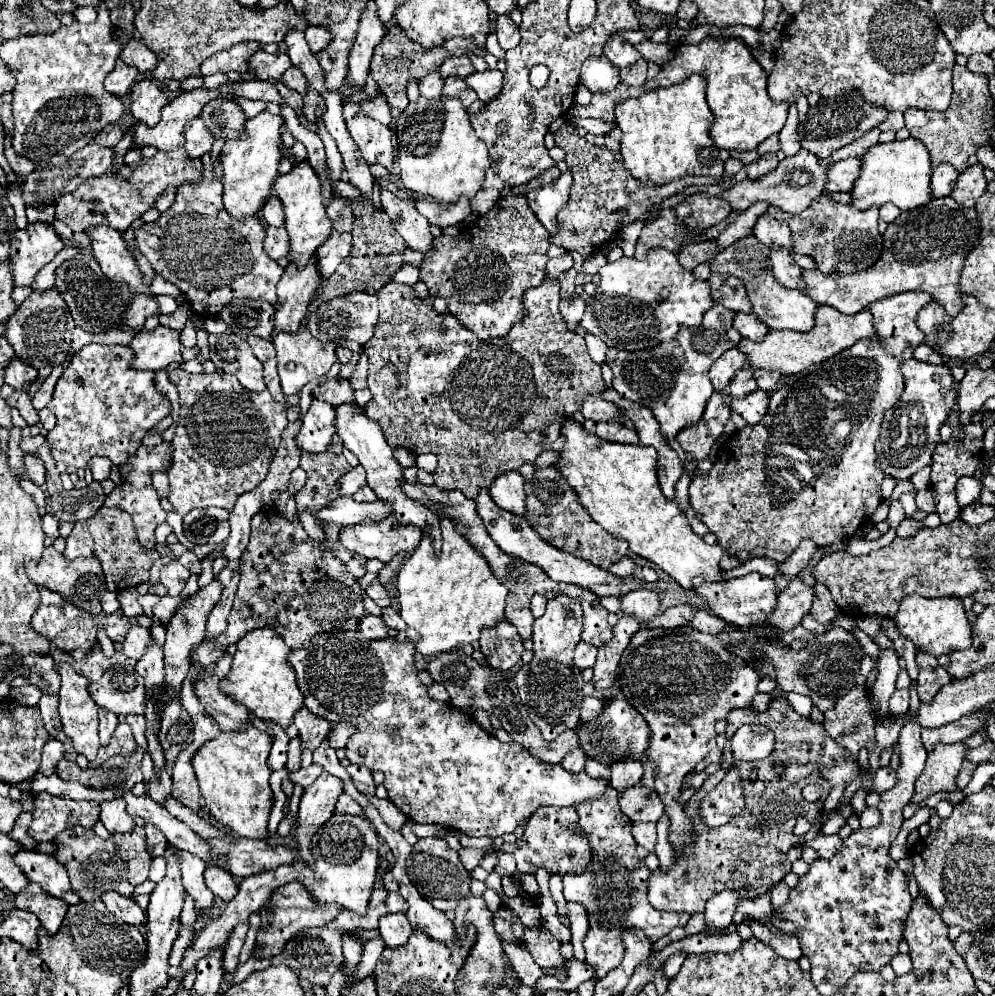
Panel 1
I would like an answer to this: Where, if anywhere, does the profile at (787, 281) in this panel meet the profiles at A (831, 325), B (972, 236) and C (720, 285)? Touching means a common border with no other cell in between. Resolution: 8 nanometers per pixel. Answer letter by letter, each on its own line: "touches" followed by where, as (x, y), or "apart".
A: apart
B: touches (803, 280)
C: apart

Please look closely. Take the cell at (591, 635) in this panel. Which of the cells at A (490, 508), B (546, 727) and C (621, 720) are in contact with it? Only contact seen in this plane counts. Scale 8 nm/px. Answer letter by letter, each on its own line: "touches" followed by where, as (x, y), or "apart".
A: touches (584, 589)
B: touches (582, 613)
C: apart

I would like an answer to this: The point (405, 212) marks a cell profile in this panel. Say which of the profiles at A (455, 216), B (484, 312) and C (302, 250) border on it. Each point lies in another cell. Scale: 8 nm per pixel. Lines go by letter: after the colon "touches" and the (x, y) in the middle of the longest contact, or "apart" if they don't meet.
A: touches (421, 213)
B: touches (432, 249)
C: apart

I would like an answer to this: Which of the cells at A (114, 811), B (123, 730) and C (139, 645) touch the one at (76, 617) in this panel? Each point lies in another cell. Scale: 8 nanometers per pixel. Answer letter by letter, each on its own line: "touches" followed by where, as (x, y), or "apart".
A: apart
B: apart
C: touches (127, 634)

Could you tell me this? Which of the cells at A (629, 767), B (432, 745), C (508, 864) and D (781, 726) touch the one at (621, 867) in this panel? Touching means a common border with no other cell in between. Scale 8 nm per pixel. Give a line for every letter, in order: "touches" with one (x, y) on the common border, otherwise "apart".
A: touches (614, 790)
B: touches (595, 798)
C: apart
D: touches (659, 908)

